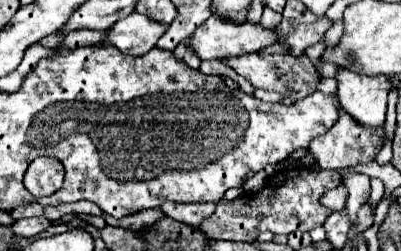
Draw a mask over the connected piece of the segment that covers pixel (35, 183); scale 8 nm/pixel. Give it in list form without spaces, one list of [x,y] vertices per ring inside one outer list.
[[[38,156],[26,170],[24,186],[36,196],[50,196],[54,194],[64,180],[64,168],[60,160],[54,160],[52,156]]]

